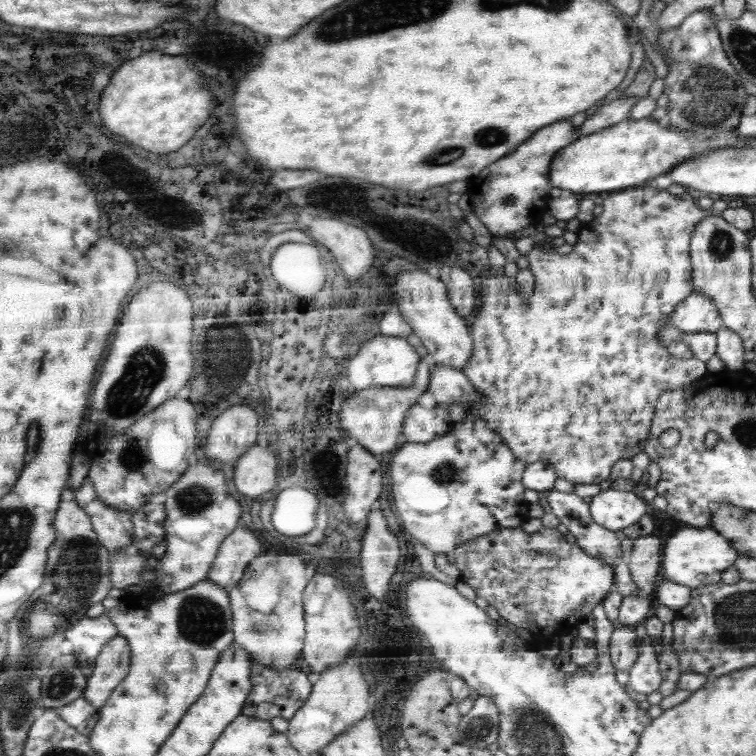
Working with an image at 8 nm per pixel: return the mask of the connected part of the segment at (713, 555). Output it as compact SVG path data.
M711 526L687 527L677 530L666 541L661 580L672 580L691 589L719 583L722 573L738 562L739 551L722 533Z

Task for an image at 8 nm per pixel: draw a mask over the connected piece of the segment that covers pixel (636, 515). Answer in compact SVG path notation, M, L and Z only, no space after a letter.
M609 488L592 497L590 511L596 524L620 533L646 514L646 504L632 491Z

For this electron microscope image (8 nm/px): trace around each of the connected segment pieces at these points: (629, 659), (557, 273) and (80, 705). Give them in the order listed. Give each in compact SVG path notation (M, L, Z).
M616 625L612 632L609 643L611 661L620 671L629 671L638 659L636 631L634 626Z
M644 186L641 188L632 188L632 190L623 189L622 191L609 192L607 195L604 195L604 200L602 202L602 214L598 216L598 218L590 219L585 226L583 226L579 231L579 237L575 244L573 244L573 248L571 252L567 254L559 254L554 248L549 248L546 245L542 245L542 243L546 243L546 241L538 242L534 248L530 251L530 254L526 254L525 258L529 262L528 269L532 271L534 275L535 287L532 291L532 295L527 299L522 301L519 298L518 291L516 291L516 279L515 277L508 277L504 275L504 273L495 273L495 269L493 272L488 273L488 277L482 281L482 296L480 296L480 308L477 308L474 316L472 316L472 337L475 342L475 352L472 354L472 358L468 359L468 364L461 371L466 374L466 378L470 382L472 382L472 386L474 386L474 390L480 394L480 399L478 399L478 403L474 403L474 405L465 404L465 412L468 414L472 414L472 416L478 416L480 420L484 420L488 424L488 428L495 429L496 432L503 438L503 440L510 446L512 452L514 452L516 458L526 462L527 464L536 463L539 461L547 461L548 463L555 466L555 470L558 473L558 477L562 478L562 480L569 480L570 482L577 484L600 484L600 482L604 482L610 476L610 472L612 470L612 466L619 462L620 460L633 459L634 456L640 454L640 452L644 452L644 446L646 446L646 440L648 440L648 436L650 436L650 424L652 424L652 418L654 418L654 412L656 408L656 403L658 402L658 397L662 395L662 393L666 391L676 390L678 388L682 388L687 386L688 383L695 382L696 379L702 378L704 374L707 374L706 363L703 360L698 360L696 357L692 357L690 359L680 359L675 358L674 356L668 353L666 347L660 344L659 342L659 333L660 328L664 328L664 326L671 325L671 315L675 313L676 308L679 307L681 303L684 303L685 299L688 299L688 296L691 296L692 291L694 290L694 266L691 264L691 255L690 255L690 244L691 244L691 236L693 235L695 228L698 227L703 220L706 220L708 216L716 216L713 210L701 209L697 204L697 199L692 198L691 195L685 193L684 195L676 196L667 192L667 190L657 190L656 188L652 188L649 186Z
M82 696L75 703L59 708L59 714L70 723L70 726L76 727L86 735L91 735L102 718L103 708L96 707L86 696Z

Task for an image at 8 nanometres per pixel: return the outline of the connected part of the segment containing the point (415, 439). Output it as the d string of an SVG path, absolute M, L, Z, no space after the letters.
M418 403L410 407L408 414L406 414L406 420L404 420L404 426L402 426L402 434L400 444L402 440L410 443L424 443L434 440L434 438L440 438L452 430L453 421L450 418L450 411L447 409L447 404L439 403L433 408L424 408Z

